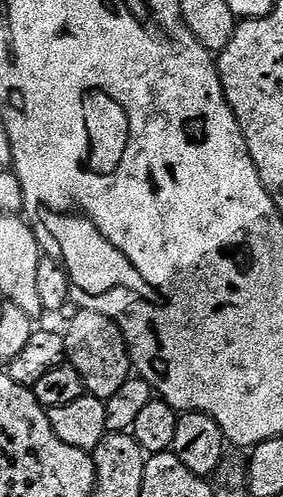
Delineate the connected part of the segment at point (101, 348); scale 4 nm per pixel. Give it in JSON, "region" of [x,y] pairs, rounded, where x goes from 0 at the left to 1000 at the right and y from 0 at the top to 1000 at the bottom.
{"region":[[[290,626],[272,640],[230,652],[230,674],[237,730],[254,732],[272,753],[286,753],[297,783],[367,809],[399,801],[470,748],[435,666],[396,644],[371,640],[371,632]]]}

